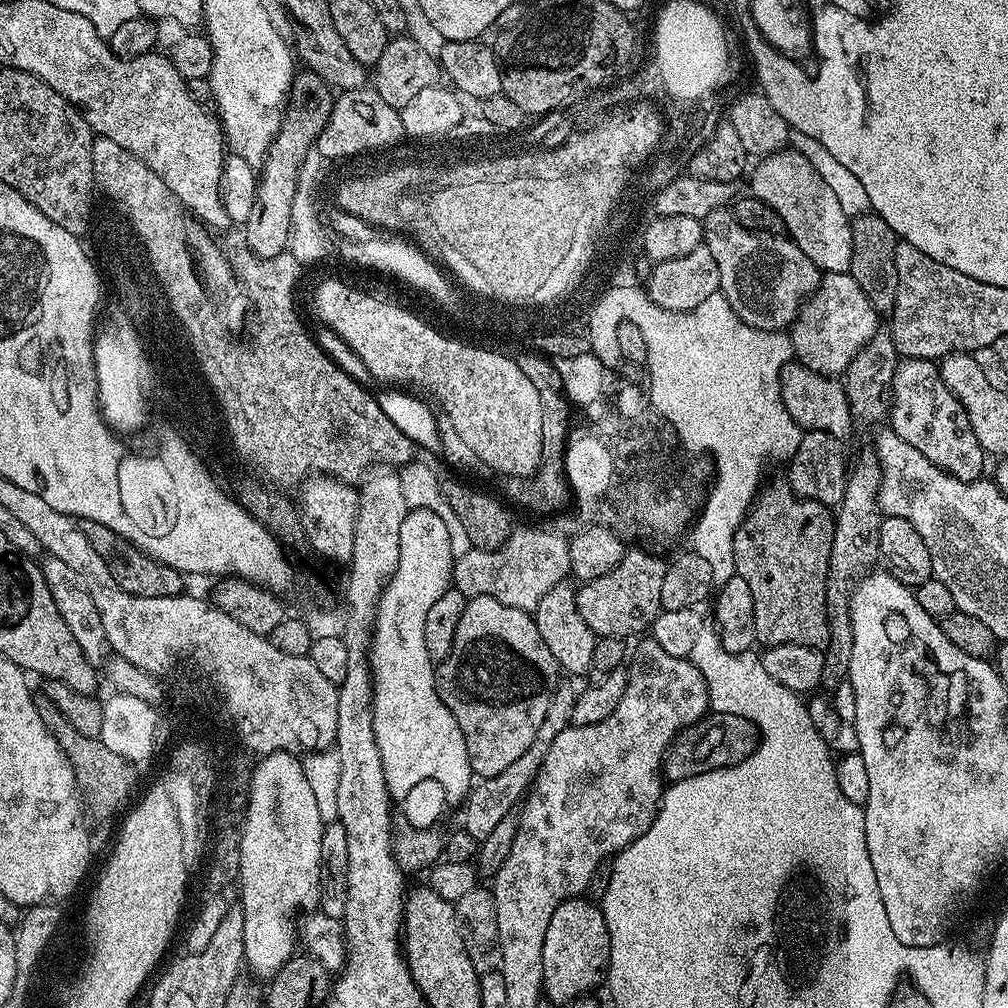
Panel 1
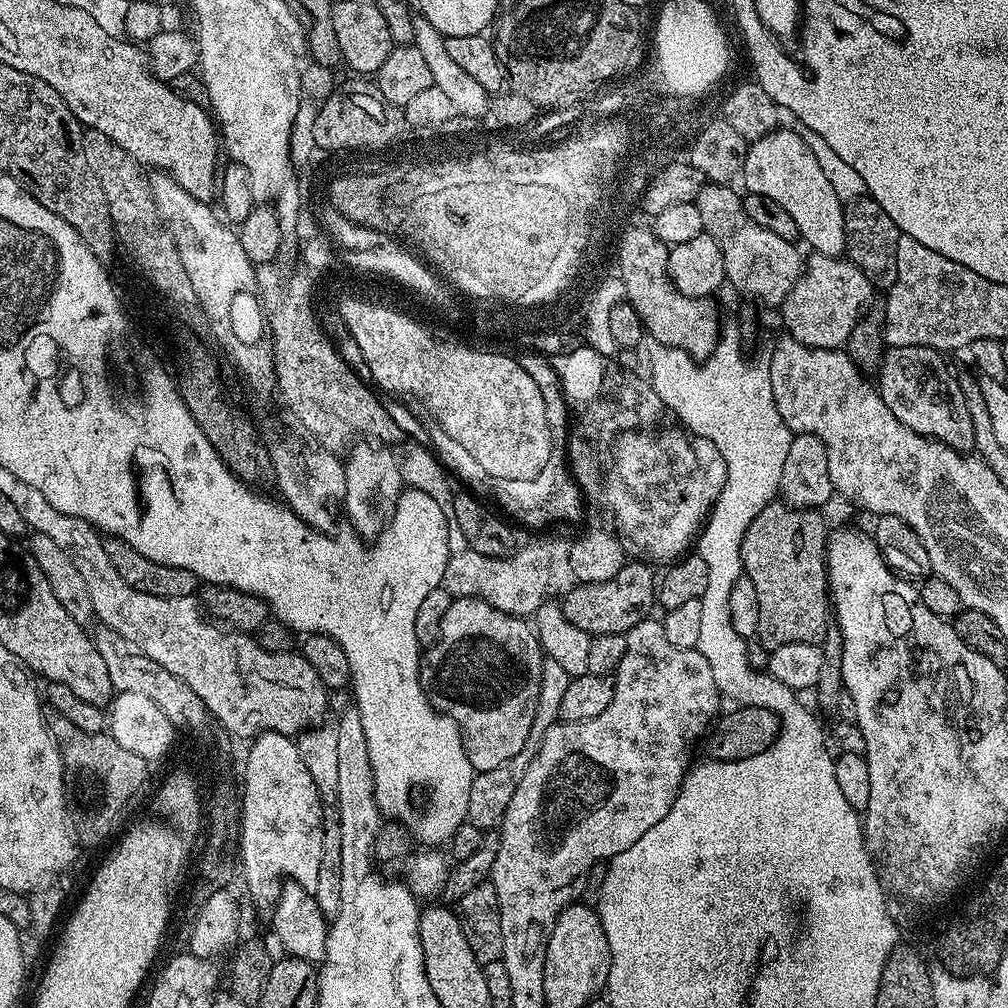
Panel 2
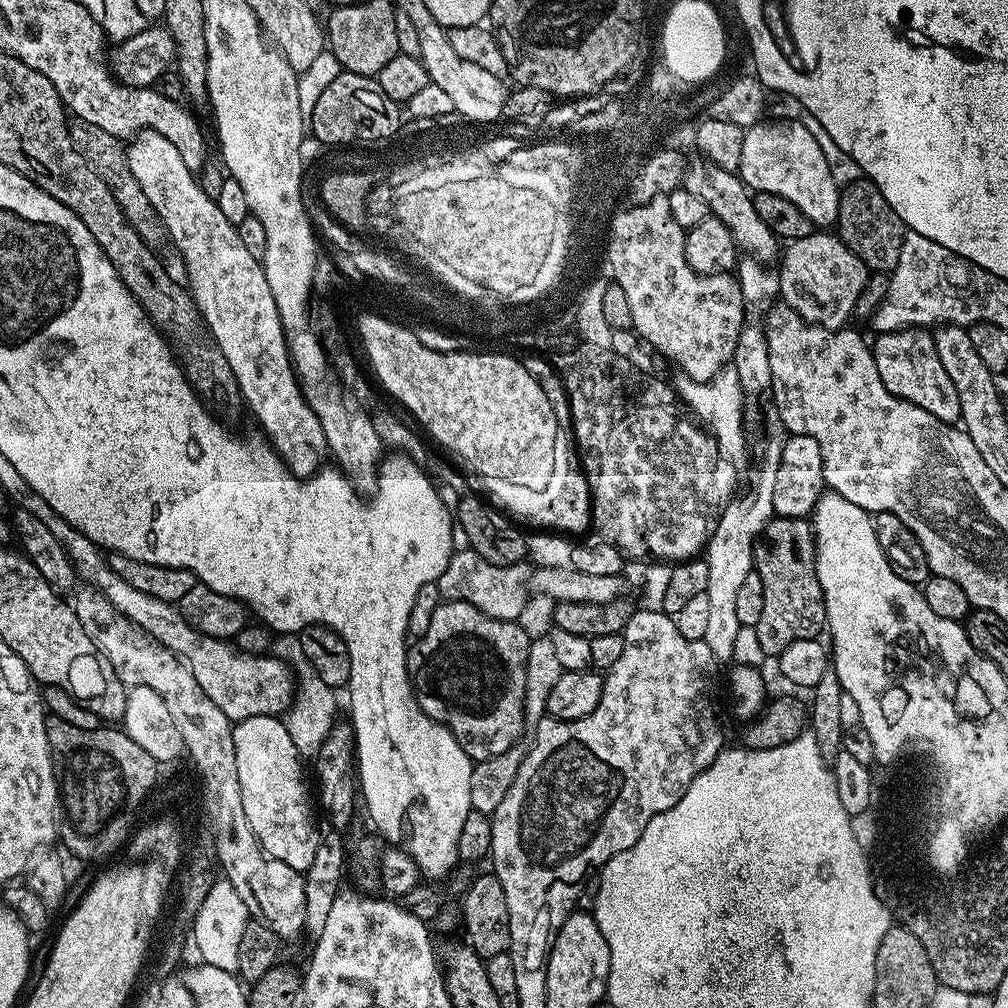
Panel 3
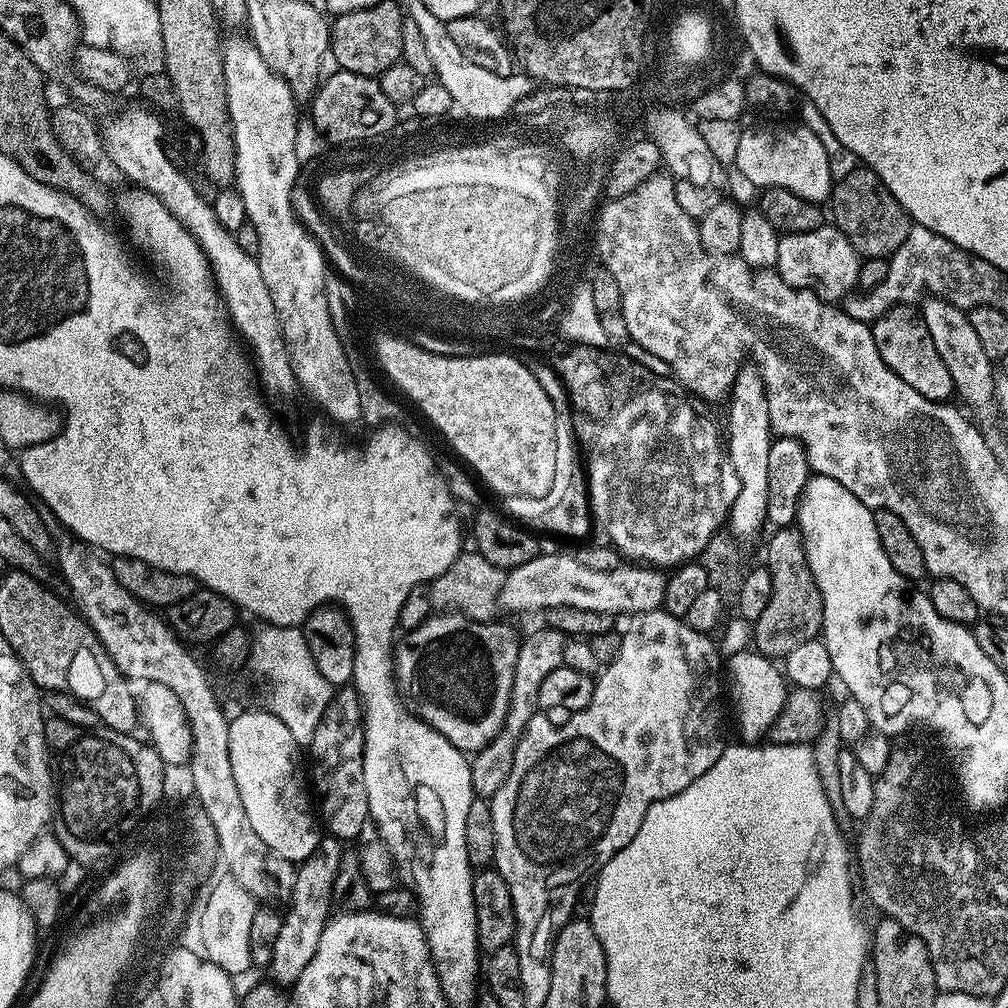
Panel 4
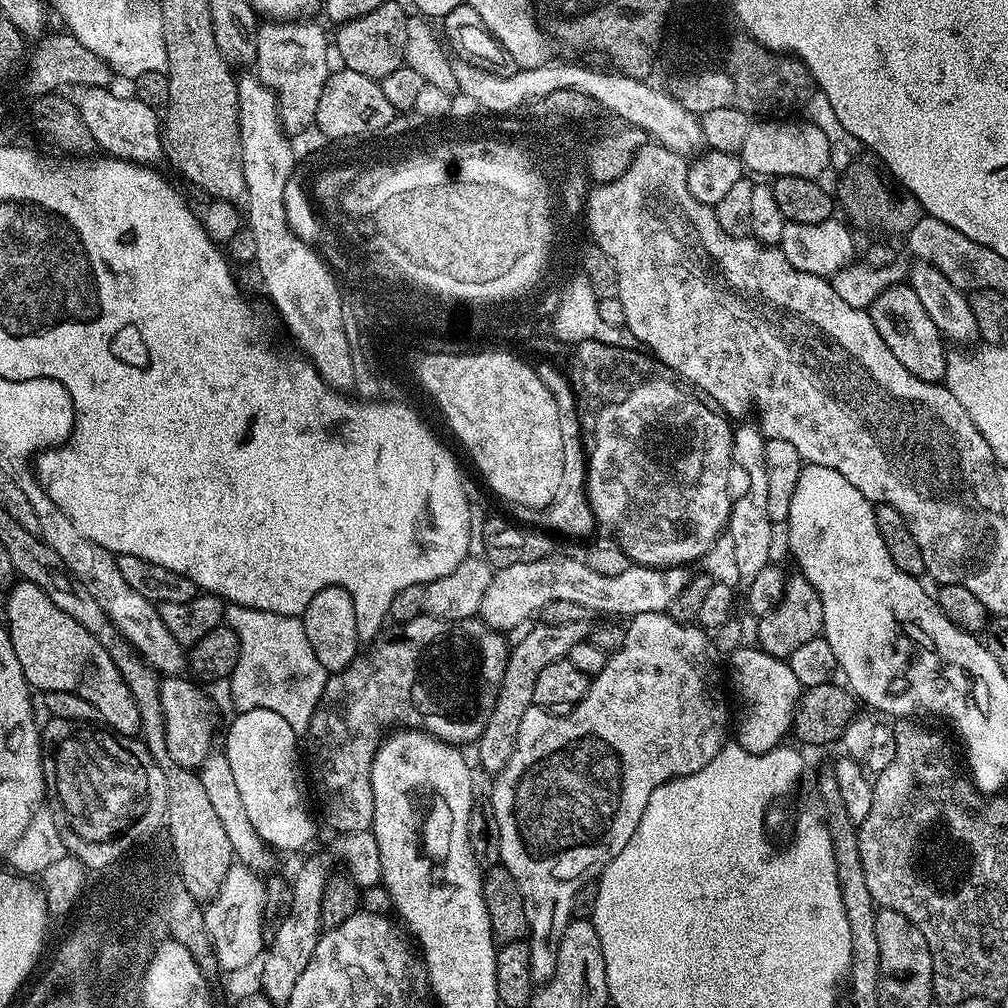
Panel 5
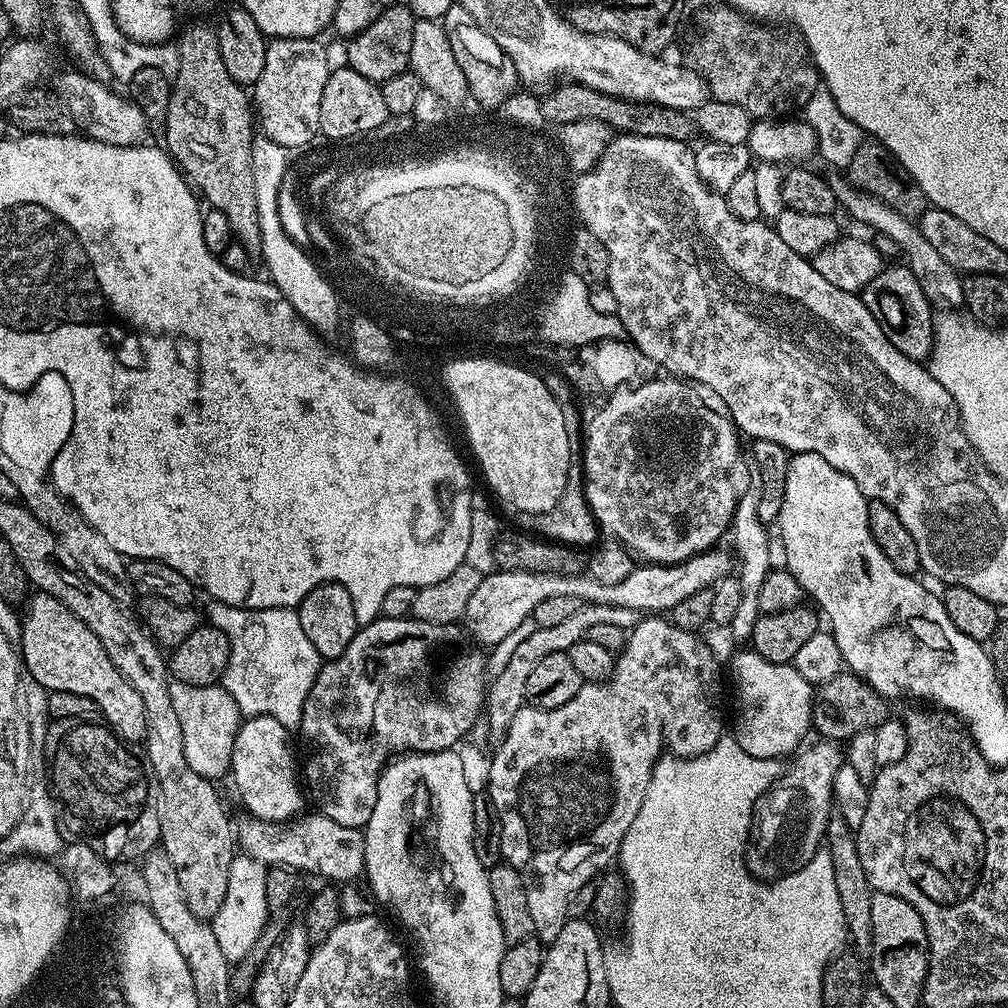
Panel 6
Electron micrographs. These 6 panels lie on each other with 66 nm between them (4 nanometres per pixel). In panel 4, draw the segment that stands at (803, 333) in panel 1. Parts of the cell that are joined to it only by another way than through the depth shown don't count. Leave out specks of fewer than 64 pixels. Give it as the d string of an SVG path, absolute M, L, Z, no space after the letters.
M825 226L818 230L806 230L805 232L790 232L780 236L778 242L778 258L775 271L779 272L791 288L807 288L809 292L815 292L822 300L840 302L849 295L847 293L853 287L857 287L860 279L860 266L862 257L854 245L848 240L846 234L835 226Z

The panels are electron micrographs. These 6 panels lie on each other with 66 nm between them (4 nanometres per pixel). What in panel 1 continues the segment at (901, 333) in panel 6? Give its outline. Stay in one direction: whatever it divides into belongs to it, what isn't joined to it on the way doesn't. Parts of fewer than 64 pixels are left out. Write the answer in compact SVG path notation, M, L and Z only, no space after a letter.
M904 358L897 363L890 393L891 420L891 431L896 432L902 442L914 446L918 454L926 454L930 462L954 478L979 480L985 475L984 447L978 438L974 438L974 430L958 398L949 390L946 382L942 382L936 360Z

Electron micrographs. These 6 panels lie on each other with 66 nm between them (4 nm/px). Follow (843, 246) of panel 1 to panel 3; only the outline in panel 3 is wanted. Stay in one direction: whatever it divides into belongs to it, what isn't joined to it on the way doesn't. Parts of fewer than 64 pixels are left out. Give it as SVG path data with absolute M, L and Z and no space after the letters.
M761 120L747 127L737 175L749 191L787 198L815 227L828 228L837 219L841 189L830 174L820 139L813 132L796 120Z

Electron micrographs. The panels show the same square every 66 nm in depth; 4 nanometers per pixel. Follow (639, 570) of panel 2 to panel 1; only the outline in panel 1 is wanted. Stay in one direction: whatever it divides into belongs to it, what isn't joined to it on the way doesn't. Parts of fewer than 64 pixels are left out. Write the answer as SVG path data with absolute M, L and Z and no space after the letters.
M632 546L627 549L622 558L622 562L618 562L618 566L614 566L614 570L610 570L610 574L602 574L602 578L594 578L593 580L583 581L576 588L576 605L578 606L578 614L582 614L582 622L586 622L586 626L590 626L590 630L597 636L609 636L610 638L618 638L624 640L628 636L639 637L641 634L647 633L651 629L652 624L660 615L662 609L662 581L666 578L666 570L668 569L665 557L655 556L652 552L643 552L643 547Z

